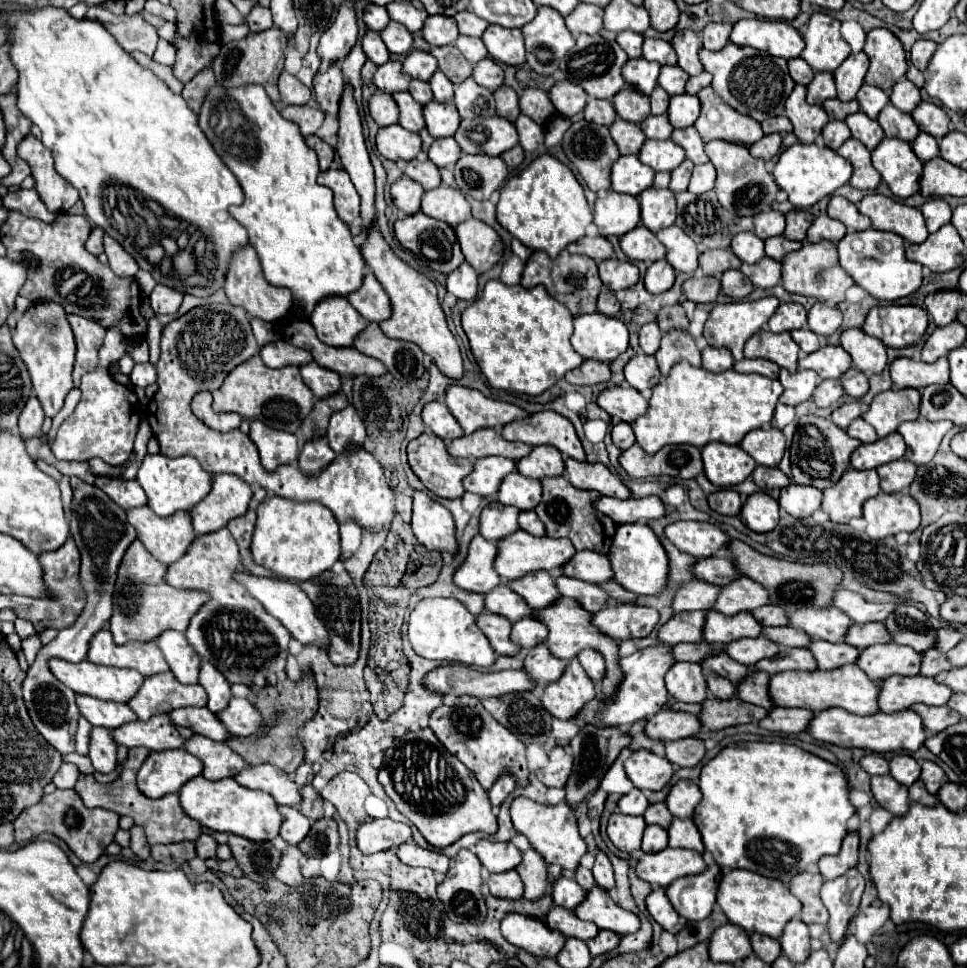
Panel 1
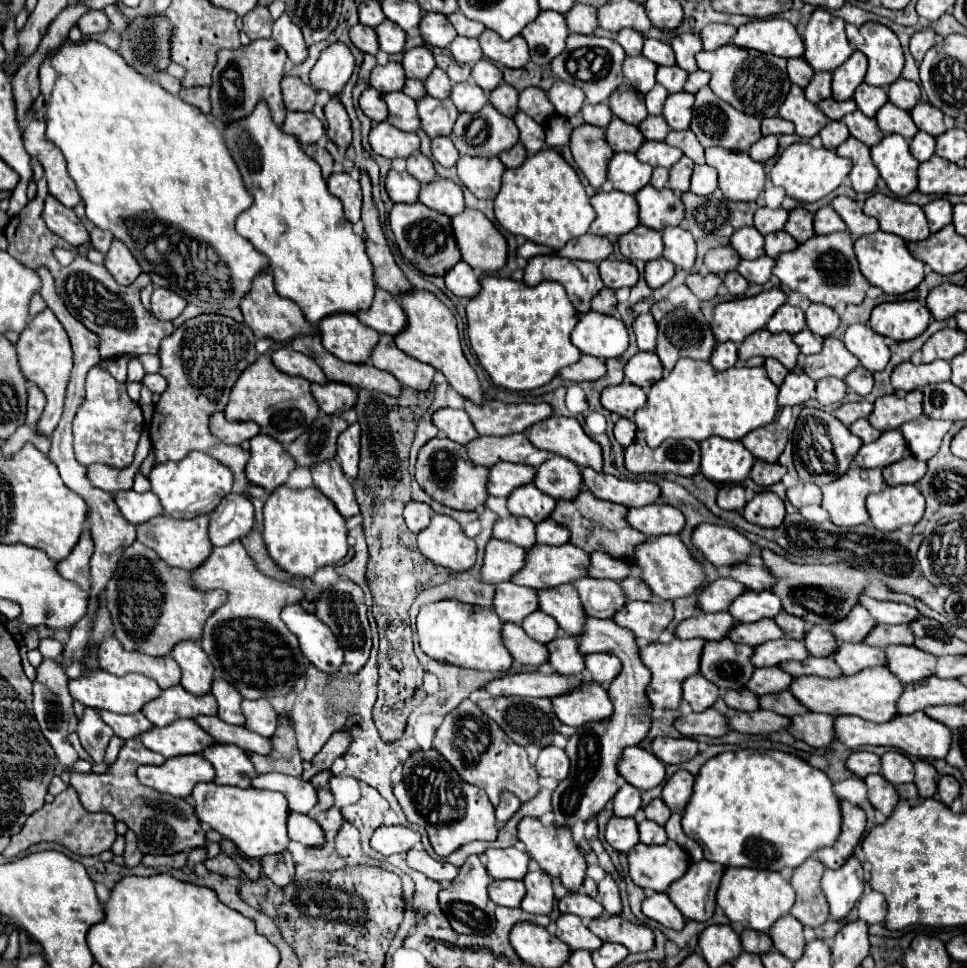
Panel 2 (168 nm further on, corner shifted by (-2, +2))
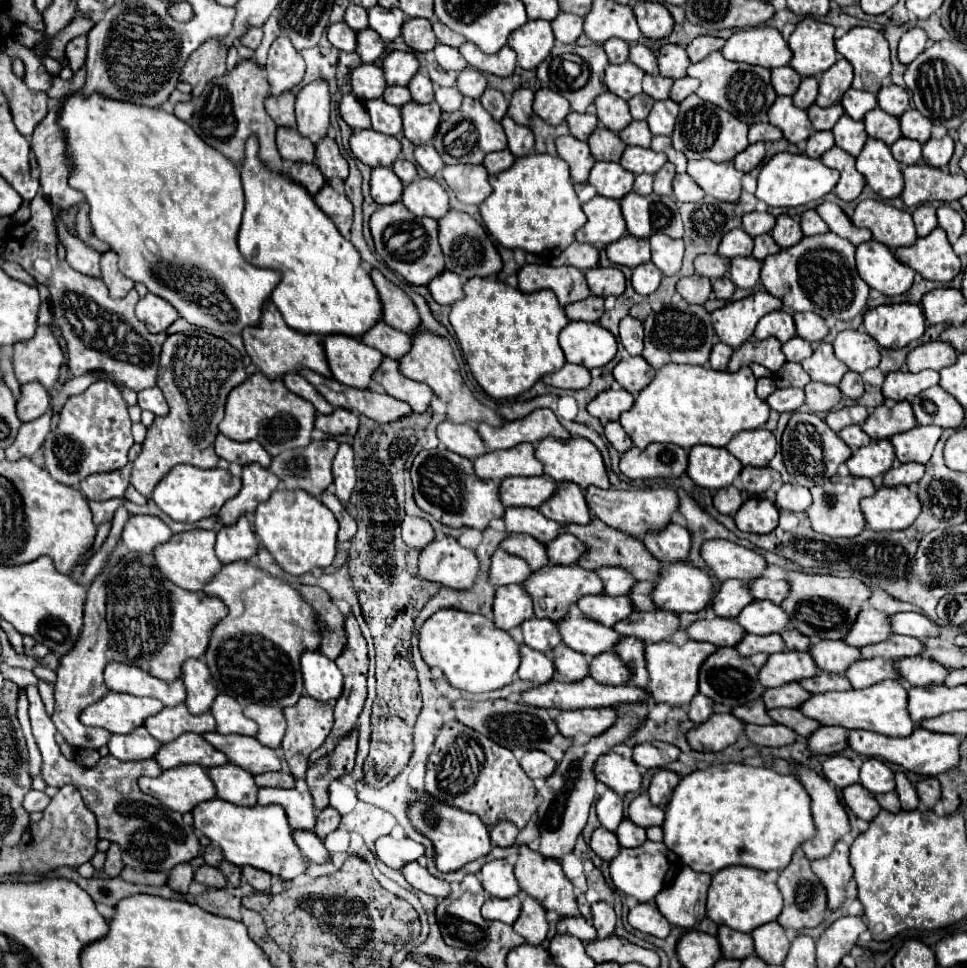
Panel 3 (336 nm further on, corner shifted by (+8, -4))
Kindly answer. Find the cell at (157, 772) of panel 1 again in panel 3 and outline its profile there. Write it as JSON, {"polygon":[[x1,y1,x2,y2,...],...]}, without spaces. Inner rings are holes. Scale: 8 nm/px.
{"polygon":[[194,765,174,767,158,777,140,777,138,787,178,813,192,811,198,803,216,797,206,769]]}

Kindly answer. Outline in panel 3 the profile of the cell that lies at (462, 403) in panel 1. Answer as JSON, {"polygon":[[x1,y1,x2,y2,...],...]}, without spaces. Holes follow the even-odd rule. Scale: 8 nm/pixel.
{"polygon":[[534,409,530,415,516,421,506,421,500,427,478,423,476,433,484,439,488,449,510,449,518,443,536,443,550,435,558,439,570,437,550,409]]}

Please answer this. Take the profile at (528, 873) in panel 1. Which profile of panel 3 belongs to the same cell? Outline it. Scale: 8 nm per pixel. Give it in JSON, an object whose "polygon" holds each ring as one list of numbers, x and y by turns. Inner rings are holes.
{"polygon":[[524,897,520,917,514,923,514,931,520,933,530,945,540,945,544,941,548,933,546,909,534,897]]}

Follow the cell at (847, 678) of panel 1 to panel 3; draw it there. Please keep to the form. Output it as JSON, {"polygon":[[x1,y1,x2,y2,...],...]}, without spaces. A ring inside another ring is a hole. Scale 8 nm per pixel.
{"polygon":[[886,679,880,683,874,683,866,689,850,689,842,693,812,693,810,699,806,699,798,709,810,717,816,719,822,725,840,725,844,729,868,729,874,733,882,733,888,737,906,737,914,729,914,723,910,721,910,715,906,711,906,689,900,681]]}

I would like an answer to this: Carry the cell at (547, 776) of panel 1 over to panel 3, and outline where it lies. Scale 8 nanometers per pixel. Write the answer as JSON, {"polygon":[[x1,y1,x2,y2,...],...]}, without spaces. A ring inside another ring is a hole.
{"polygon":[[528,751,522,757,520,765,532,779,548,779,556,769,556,761,548,755,544,755,542,751]]}

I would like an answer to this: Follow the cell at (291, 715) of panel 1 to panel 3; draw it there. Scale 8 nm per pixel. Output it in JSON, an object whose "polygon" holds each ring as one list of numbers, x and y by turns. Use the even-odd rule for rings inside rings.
{"polygon":[[284,771,260,773,260,775,254,775,254,781,256,781,258,787,282,787,282,789,292,789,294,787,294,777,284,773]]}

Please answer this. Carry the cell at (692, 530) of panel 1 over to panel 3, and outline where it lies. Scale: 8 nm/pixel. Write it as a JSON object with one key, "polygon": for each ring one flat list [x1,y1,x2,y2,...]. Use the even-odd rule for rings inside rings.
{"polygon":[[708,539,700,547,700,555,720,581,750,581,760,577,766,567,766,561,760,553,726,539]]}

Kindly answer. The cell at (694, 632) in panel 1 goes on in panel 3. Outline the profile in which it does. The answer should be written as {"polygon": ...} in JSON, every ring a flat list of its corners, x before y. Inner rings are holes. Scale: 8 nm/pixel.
{"polygon":[[724,617,694,621,686,629,686,633,692,641,706,641,716,647,734,647,744,635,736,619,724,619]]}

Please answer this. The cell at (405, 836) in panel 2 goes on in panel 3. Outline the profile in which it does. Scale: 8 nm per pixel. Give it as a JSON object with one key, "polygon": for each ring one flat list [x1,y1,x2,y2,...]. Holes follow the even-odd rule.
{"polygon":[[380,837,376,841,376,855,384,865,388,865,392,869,402,869,404,863,418,861,424,855,424,845,420,845,412,839]]}

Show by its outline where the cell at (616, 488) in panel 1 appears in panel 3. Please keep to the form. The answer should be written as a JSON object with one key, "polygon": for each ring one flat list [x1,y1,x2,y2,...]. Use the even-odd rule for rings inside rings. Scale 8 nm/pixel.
{"polygon":[[594,485,584,489,588,509,594,517,604,521,610,527,616,527,620,531,626,531,634,535,636,539,642,539,646,531,664,527,672,519,672,513,678,509,678,497,676,491,668,487,658,487,658,489,632,489,632,491,616,491,616,489,598,489]]}

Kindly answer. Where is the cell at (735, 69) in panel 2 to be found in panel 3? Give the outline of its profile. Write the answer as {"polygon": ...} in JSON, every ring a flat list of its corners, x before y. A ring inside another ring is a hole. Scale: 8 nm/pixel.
{"polygon":[[720,51,710,53,706,59,692,63,688,67,688,75,700,79,700,87,696,95,708,103,718,105,720,109,728,111,736,119,754,125,766,119,768,109,772,107,774,99,778,97,772,83,770,83,770,69,758,67,758,65,748,65,748,63,734,63,728,61,720,55]]}

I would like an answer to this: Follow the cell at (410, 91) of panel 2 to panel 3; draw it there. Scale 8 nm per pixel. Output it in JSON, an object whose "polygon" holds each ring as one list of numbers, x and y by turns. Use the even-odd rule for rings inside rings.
{"polygon":[[394,85,394,87,386,87,386,91,384,91,384,101,390,103,390,105,396,105,396,107,402,107,402,105,406,105,408,101,412,101,412,95,410,95,408,87,398,87,398,85]]}

